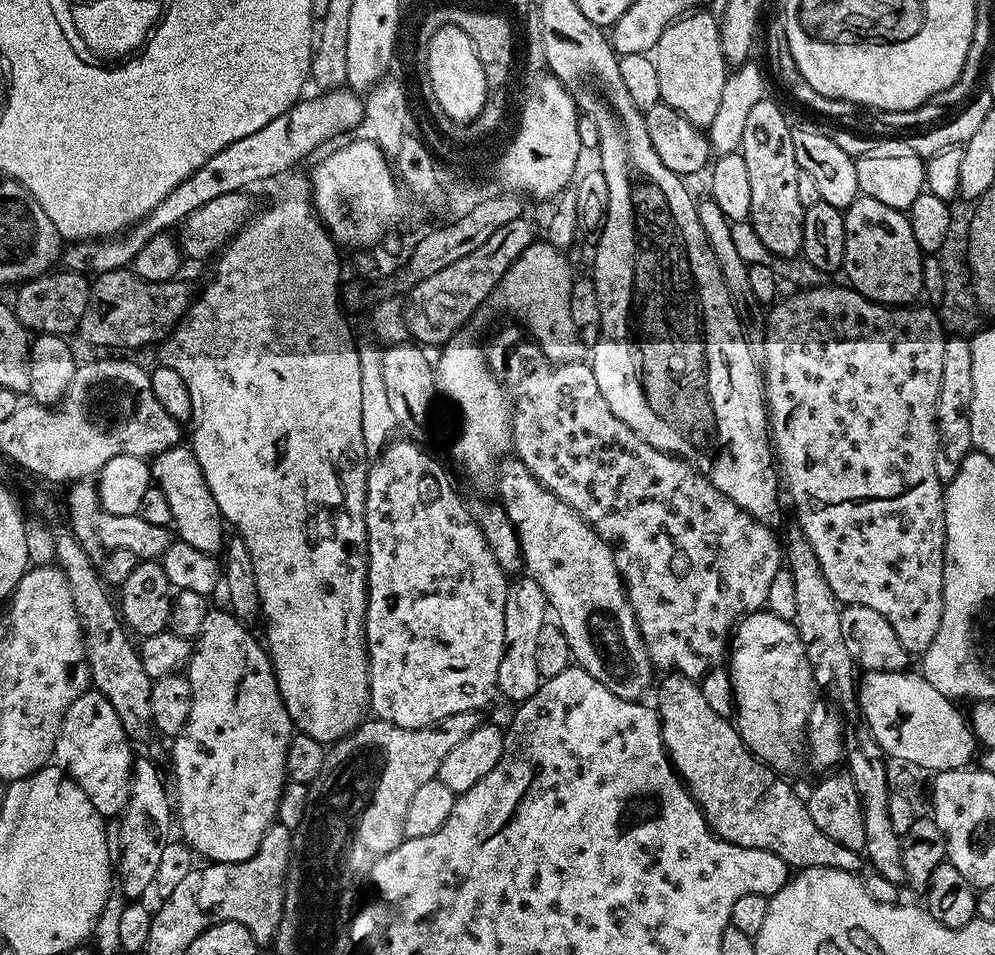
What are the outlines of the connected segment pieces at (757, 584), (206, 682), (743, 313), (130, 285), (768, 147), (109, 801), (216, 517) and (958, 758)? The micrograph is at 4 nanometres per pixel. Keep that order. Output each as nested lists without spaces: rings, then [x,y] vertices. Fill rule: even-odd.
[[[504,328],[497,334],[496,341],[490,346],[487,345],[486,348],[486,359],[492,371],[498,374],[500,383],[504,385],[504,391],[508,393],[514,405],[512,452],[515,459],[522,461],[526,470],[530,470],[530,474],[534,474],[534,478],[542,486],[546,486],[546,490],[558,494],[558,498],[562,498],[566,506],[573,508],[611,546],[616,568],[624,580],[624,590],[628,594],[628,601],[634,610],[640,636],[644,639],[648,658],[653,665],[657,669],[664,668],[660,670],[679,672],[687,679],[699,681],[725,659],[730,648],[730,637],[738,621],[752,612],[761,611],[767,605],[772,579],[782,567],[781,541],[777,537],[777,541],[772,537],[773,529],[769,525],[758,522],[749,512],[742,510],[734,502],[730,502],[730,498],[726,498],[726,494],[722,494],[722,490],[714,487],[694,466],[690,466],[682,458],[672,456],[669,452],[650,446],[637,432],[630,430],[626,422],[614,418],[614,410],[610,410],[606,398],[602,398],[602,390],[598,390],[598,381],[594,378],[591,363],[573,362],[563,366],[553,366],[544,359],[544,353],[540,351],[539,344],[524,340],[520,340],[519,334],[514,329]]]
[[[209,610],[206,614],[206,622],[202,622],[202,630],[198,635],[196,635],[196,639],[192,645],[192,657],[190,658],[190,662],[188,663],[186,669],[186,675],[188,681],[190,682],[190,718],[186,718],[186,726],[182,726],[182,730],[175,738],[171,741],[172,744],[172,780],[170,776],[170,784],[174,789],[174,816],[178,821],[178,832],[180,828],[180,832],[184,835],[184,840],[189,844],[190,847],[193,848],[194,851],[197,852],[200,856],[205,856],[203,859],[205,861],[211,862],[213,864],[222,864],[222,863],[240,863],[246,862],[247,859],[250,859],[252,855],[258,850],[258,846],[262,842],[262,838],[266,834],[266,830],[272,827],[275,818],[276,811],[278,810],[278,798],[282,794],[282,790],[284,789],[284,785],[286,783],[286,777],[284,774],[284,767],[286,766],[286,750],[288,749],[289,742],[292,741],[294,735],[294,725],[292,719],[290,718],[290,714],[286,710],[286,706],[284,705],[284,699],[282,698],[282,694],[278,690],[278,682],[276,681],[276,671],[272,669],[272,657],[268,655],[265,645],[263,643],[260,644],[255,640],[254,637],[248,633],[248,626],[245,624],[245,621],[240,620],[238,617],[233,616],[231,611],[223,610],[224,612],[216,612],[216,610]]]
[[[711,198],[703,199],[696,200],[698,226],[702,226],[702,234],[706,234],[706,242],[714,254],[716,265],[722,274],[722,282],[730,294],[730,302],[734,306],[737,318],[740,319],[744,337],[750,346],[750,354],[758,362],[763,361],[766,312],[758,302],[758,298],[754,298],[754,293],[752,293],[750,274],[748,273],[749,265],[746,262],[742,262],[742,258],[738,255],[738,250],[734,247],[733,221],[728,220],[726,214],[722,214],[722,210],[718,210],[718,202],[714,202]]]
[[[128,268],[101,272],[91,281],[88,289],[86,314],[82,314],[78,336],[96,348],[144,348],[147,344],[156,346],[176,329],[177,324],[187,314],[193,299],[194,288],[192,292],[191,286],[184,278],[166,282],[146,282]]]
[[[771,98],[751,107],[743,129],[739,152],[746,158],[750,177],[750,223],[762,238],[762,246],[773,256],[796,258],[801,255],[804,207],[798,202],[800,167],[794,158],[793,125]]]
[[[89,690],[84,692],[64,712],[64,721],[56,739],[54,753],[55,767],[60,768],[72,781],[90,798],[94,810],[105,818],[119,817],[128,801],[128,787],[132,781],[132,761],[134,759],[133,745],[130,737],[122,730],[122,722],[118,722],[118,714],[114,714],[114,706],[101,692]]]
[[[191,447],[167,448],[165,452],[151,457],[150,467],[152,484],[158,490],[162,490],[162,494],[166,494],[166,502],[170,502],[171,527],[175,535],[182,542],[190,542],[194,550],[219,553],[226,544],[226,521],[220,515],[218,502],[214,502],[214,494],[210,494],[210,486],[206,486],[202,466],[198,466],[198,458],[192,453]]]
[[[865,671],[859,677],[858,703],[863,723],[867,724],[868,729],[874,734],[874,738],[883,750],[885,757],[891,758],[893,761],[895,761],[894,759],[905,760],[906,763],[913,764],[916,768],[929,768],[929,773],[932,774],[969,767],[977,755],[978,741],[972,735],[972,729],[965,713],[963,716],[949,697],[934,690],[934,686],[930,686],[930,682],[926,682],[926,678],[919,671],[912,671]]]

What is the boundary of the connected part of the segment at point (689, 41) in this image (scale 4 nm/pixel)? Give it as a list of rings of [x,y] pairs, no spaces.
[[[693,10],[677,18],[658,38],[651,58],[658,70],[658,90],[663,104],[678,110],[686,122],[707,130],[721,103],[722,90],[730,73],[720,41],[720,21],[705,10]]]

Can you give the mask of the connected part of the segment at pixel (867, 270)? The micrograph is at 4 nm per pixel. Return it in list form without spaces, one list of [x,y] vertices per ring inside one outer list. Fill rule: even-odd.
[[[859,195],[856,201],[850,207],[843,209],[844,225],[846,226],[846,254],[844,255],[843,275],[848,275],[847,283],[858,294],[862,294],[867,300],[873,300],[875,304],[886,304],[889,306],[912,306],[917,303],[916,299],[921,299],[924,290],[924,258],[925,253],[920,251],[918,242],[914,238],[914,230],[910,226],[907,215],[901,209],[894,206],[885,206],[882,202],[878,202],[869,196]]]

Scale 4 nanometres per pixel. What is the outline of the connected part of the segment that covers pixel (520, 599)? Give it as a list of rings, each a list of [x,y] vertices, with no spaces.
[[[520,574],[508,585],[506,598],[506,634],[504,635],[504,657],[498,662],[497,693],[508,700],[523,702],[539,690],[542,678],[538,674],[538,665],[534,659],[534,646],[538,633],[550,616],[548,599],[542,594],[542,586],[534,582],[527,574]]]

